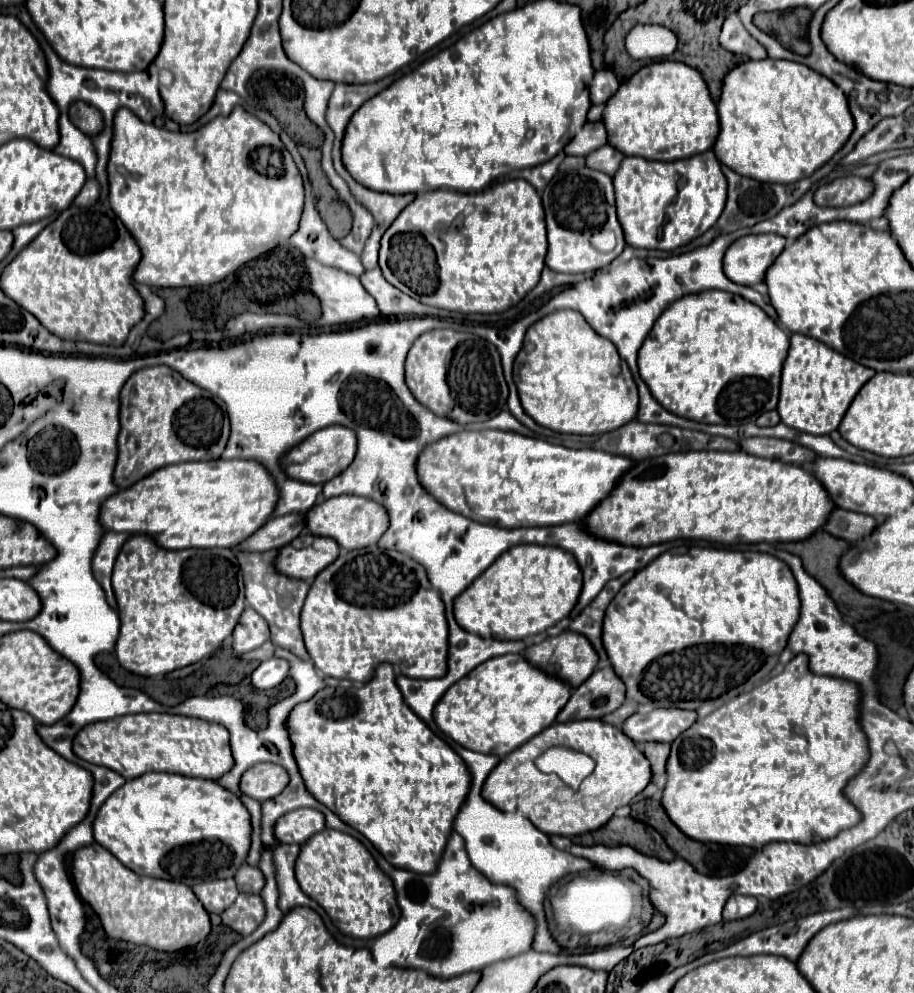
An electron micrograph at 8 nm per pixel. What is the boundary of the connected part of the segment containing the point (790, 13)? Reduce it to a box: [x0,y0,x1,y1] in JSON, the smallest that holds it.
[753,8,809,54]

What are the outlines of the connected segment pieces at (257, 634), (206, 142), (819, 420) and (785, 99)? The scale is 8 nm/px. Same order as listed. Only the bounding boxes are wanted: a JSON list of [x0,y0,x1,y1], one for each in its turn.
[[231,608,269,654],[107,106,303,288],[777,334,875,434],[713,58,853,182]]

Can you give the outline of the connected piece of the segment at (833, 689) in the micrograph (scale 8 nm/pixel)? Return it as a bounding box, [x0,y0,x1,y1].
[661,654,867,848]

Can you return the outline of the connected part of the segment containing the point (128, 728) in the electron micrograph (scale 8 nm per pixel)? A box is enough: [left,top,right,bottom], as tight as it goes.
[73,712,233,780]

